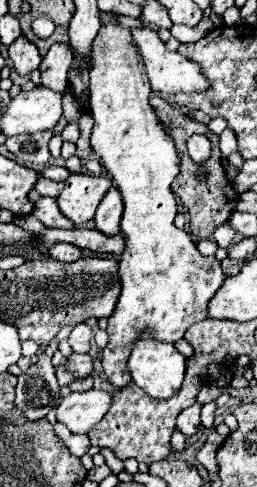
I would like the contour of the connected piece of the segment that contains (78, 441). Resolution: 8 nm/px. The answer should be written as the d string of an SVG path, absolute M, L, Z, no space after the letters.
M55 422L53 424L53 430L57 432L57 436L67 444L67 448L69 448L69 452L71 454L75 454L75 456L83 456L83 454L87 454L87 450L89 450L89 436L77 436L77 434L73 434L73 432L69 432L67 428L65 428L65 424L61 424L61 422Z

